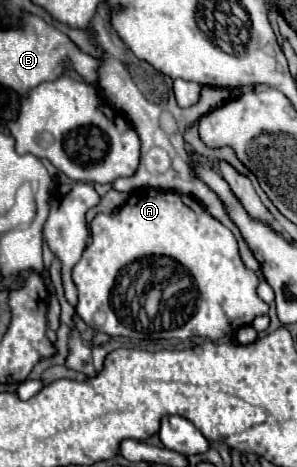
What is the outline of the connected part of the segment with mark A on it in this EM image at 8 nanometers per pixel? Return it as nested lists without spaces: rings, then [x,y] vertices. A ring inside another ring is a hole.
[[[154,188],[136,190],[128,196],[126,204],[120,210],[112,214],[96,214],[96,218],[90,224],[90,236],[92,236],[90,244],[72,272],[72,278],[78,286],[76,312],[88,326],[92,326],[94,314],[102,310],[106,314],[106,322],[98,330],[108,336],[126,336],[140,340],[142,338],[186,340],[190,336],[202,336],[210,340],[220,340],[228,334],[234,334],[238,328],[252,324],[256,316],[268,314],[268,304],[262,302],[256,294],[260,280],[240,260],[234,234],[192,196],[166,190],[160,192]],[[156,272],[160,272],[162,300],[158,314],[154,318],[148,318],[144,304],[136,304],[136,294],[140,296],[140,300],[142,298],[146,300],[146,292]]]

